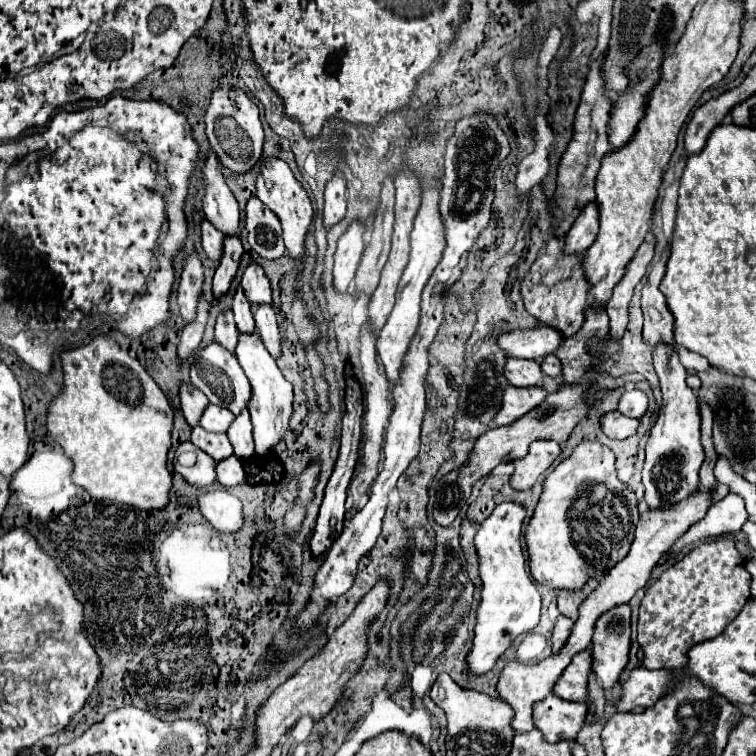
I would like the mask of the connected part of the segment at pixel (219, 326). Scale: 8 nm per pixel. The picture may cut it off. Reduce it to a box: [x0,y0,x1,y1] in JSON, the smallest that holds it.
[216,311,238,353]

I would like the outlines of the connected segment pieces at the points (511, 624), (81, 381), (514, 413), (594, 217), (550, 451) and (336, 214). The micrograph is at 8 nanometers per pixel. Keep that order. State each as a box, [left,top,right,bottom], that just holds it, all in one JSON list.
[[468,503,540,675],[48,337,174,511],[492,385,548,427],[566,201,600,253],[510,441,560,489],[324,171,346,229]]

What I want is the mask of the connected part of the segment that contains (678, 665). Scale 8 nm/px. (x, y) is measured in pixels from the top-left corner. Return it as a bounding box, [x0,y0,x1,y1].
[638,539,752,675]

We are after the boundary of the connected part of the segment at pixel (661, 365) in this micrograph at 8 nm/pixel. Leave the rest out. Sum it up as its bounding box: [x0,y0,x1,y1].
[642,343,704,509]

